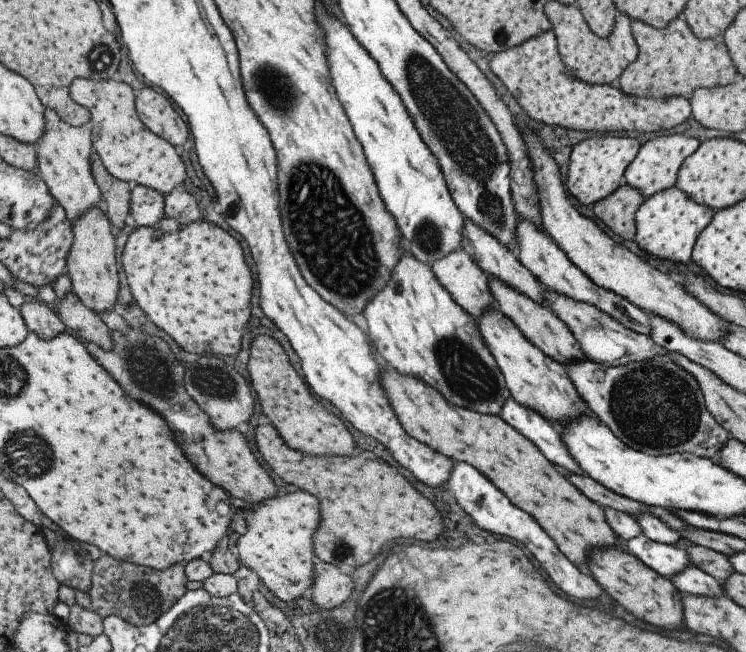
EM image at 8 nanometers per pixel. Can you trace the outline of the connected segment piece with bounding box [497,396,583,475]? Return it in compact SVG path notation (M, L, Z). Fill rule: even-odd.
M509 396L502 404L497 416L501 417L501 420L513 430L520 432L521 436L524 436L530 443L533 443L551 464L564 473L583 475L570 452L564 447L559 429L540 414L517 404Z

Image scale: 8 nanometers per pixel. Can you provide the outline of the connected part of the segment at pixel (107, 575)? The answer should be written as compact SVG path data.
M103 554L93 562L90 587L87 592L91 608L102 619L109 615L120 616L125 622L135 626L151 624L185 594L184 563L173 564L163 570L149 570L145 566L135 566L119 562Z

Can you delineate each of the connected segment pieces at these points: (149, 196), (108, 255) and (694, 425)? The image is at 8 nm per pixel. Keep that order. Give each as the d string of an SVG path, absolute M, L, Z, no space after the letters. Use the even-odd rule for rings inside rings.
M133 184L128 200L128 213L137 227L153 226L164 216L163 196L156 190Z
M93 205L83 215L78 216L71 222L73 240L66 256L66 275L70 278L72 291L77 298L93 312L112 310L113 302L117 296L117 268L115 267L115 240L114 229L111 226L102 206Z
M667 355L609 367L587 359L565 365L588 410L625 446L648 455L689 453L715 459L729 434L709 414L696 380Z

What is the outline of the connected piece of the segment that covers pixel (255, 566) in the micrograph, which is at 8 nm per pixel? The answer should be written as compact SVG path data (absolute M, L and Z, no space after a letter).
M299 489L293 493L280 496L275 495L262 500L261 504L257 503L255 510L246 510L241 513L246 520L246 532L235 543L238 550L236 557L239 564L255 572L259 580L261 580L260 583L279 600L289 602L297 597L301 597L303 590L309 588L312 583L312 564L315 562L312 536L315 528L317 528L317 522L319 522L317 500L311 494L301 492L301 489Z

